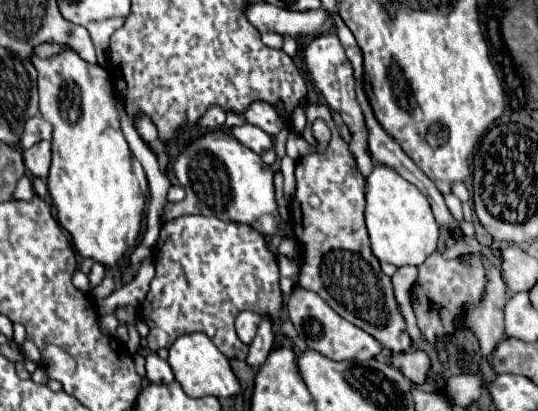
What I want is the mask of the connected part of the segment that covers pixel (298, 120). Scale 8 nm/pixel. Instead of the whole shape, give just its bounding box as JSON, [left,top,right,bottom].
[289,106,305,132]

